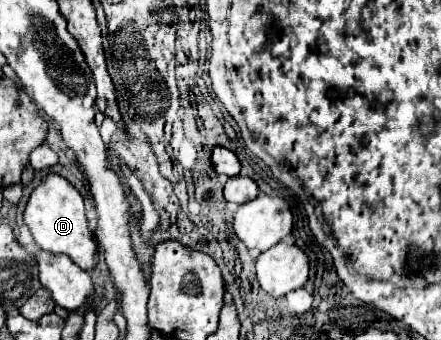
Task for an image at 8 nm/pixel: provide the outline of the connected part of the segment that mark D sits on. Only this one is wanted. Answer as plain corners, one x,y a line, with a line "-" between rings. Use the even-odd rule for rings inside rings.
51,173
29,197
25,207
25,223
33,233
35,243
49,253
69,255
81,269
89,271
97,267
97,241
85,219
85,205
81,193
61,175

